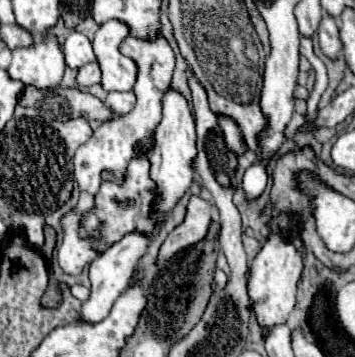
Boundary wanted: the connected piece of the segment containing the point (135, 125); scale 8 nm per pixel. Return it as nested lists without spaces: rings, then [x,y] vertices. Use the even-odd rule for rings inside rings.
[[[157,33],[157,37],[149,39],[149,41],[129,35],[121,45],[121,53],[131,57],[139,67],[137,83],[133,89],[133,93],[137,95],[137,105],[127,115],[105,121],[93,133],[93,137],[77,149],[75,159],[73,159],[75,161],[75,179],[77,179],[79,189],[87,191],[91,195],[95,195],[99,191],[103,171],[109,171],[115,177],[123,179],[125,169],[133,157],[143,155],[143,153],[151,153],[151,149],[155,145],[155,127],[161,121],[161,97],[169,87],[173,67],[175,67],[173,49],[161,33]],[[137,145],[141,145],[141,151],[137,151]]]

